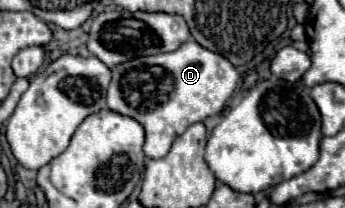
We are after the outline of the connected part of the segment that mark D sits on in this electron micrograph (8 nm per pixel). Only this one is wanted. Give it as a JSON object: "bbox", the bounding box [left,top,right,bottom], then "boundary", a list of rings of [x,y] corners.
{"bbox":[107,41,239,159],"boundary":[[[187,41],[173,53],[137,57],[115,65],[107,89],[107,107],[139,121],[145,129],[143,153],[149,159],[161,159],[189,125],[217,115],[225,107],[237,81],[239,73],[225,57],[201,47],[197,41]]]}

